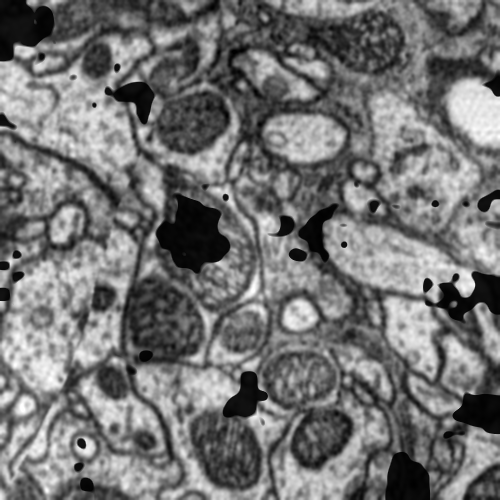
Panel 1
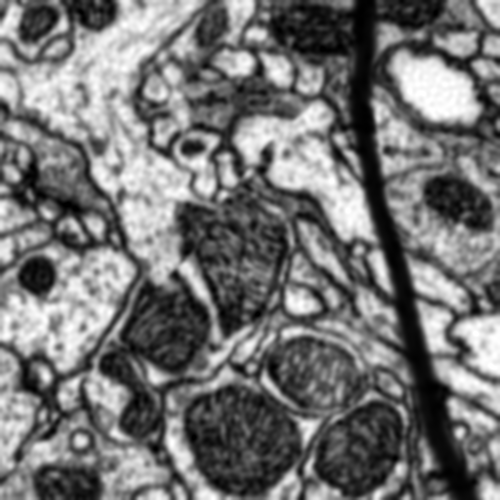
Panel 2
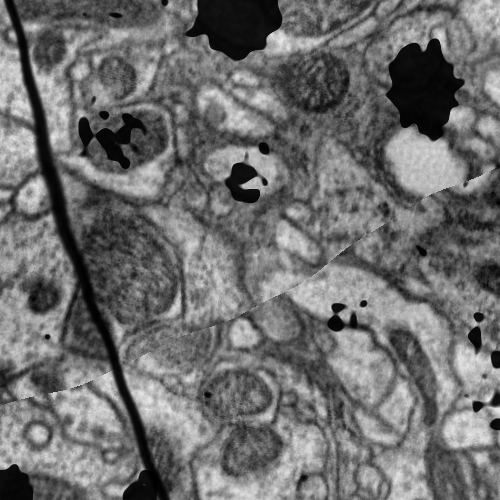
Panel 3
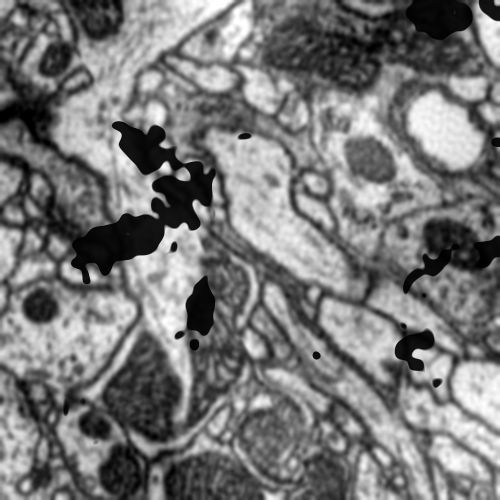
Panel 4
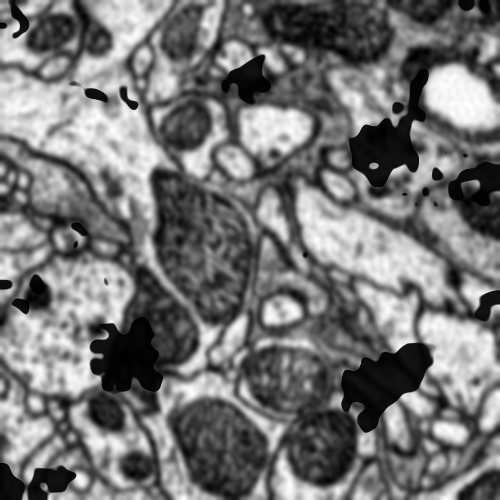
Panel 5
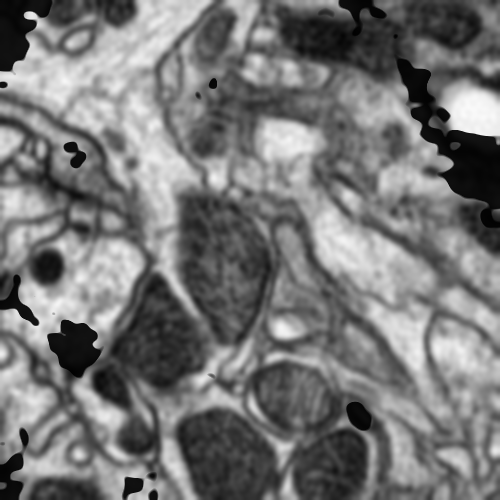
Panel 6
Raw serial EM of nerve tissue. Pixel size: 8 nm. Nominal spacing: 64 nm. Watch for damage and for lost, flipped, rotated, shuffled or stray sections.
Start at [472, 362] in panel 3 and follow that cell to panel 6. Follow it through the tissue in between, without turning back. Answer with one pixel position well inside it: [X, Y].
[458, 300]

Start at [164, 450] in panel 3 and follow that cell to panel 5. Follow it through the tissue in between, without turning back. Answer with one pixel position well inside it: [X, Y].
[220, 452]

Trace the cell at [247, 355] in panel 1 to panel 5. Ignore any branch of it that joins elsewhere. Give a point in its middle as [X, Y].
[235, 336]

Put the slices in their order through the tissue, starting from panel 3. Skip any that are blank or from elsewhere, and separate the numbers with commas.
3, 1, 5, 6, 2, 4

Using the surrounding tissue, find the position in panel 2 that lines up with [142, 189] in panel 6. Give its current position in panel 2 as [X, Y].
[129, 195]

